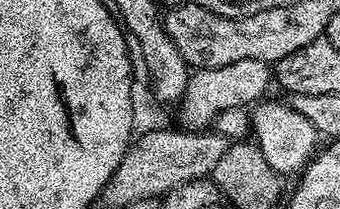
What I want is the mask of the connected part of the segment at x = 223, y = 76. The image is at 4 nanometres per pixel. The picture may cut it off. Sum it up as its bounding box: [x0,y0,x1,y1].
[178,60,270,132]

